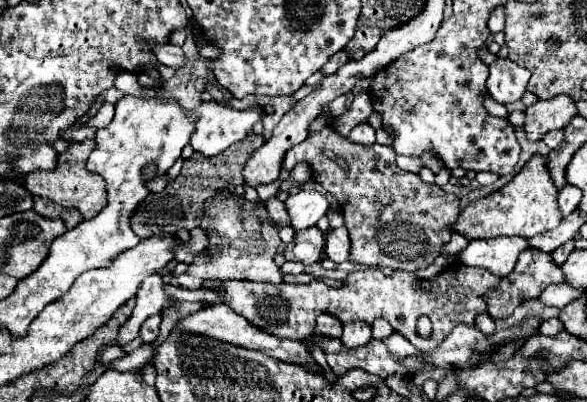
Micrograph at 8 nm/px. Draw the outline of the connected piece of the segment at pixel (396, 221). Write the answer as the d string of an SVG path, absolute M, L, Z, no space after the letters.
M325 125L319 133L311 133L305 143L291 147L285 155L283 169L293 169L297 163L313 163L317 159L333 163L325 151L343 159L349 165L347 179L355 181L353 193L341 203L345 227L351 237L351 263L389 267L399 271L417 271L429 267L441 255L441 247L449 243L451 223L459 215L459 199L445 193L439 185L427 185L415 173L401 171L395 165L395 151L387 145L357 145Z

